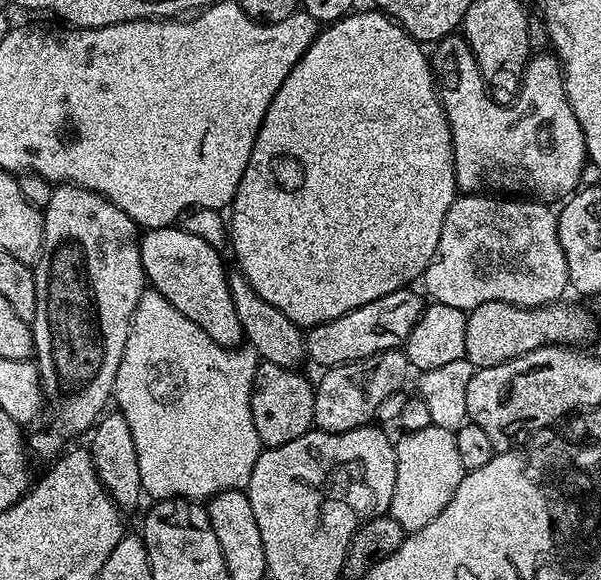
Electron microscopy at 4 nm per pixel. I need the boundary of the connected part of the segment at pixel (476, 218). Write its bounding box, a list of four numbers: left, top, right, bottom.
[424,195,570,311]

